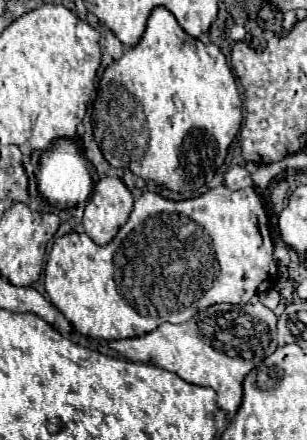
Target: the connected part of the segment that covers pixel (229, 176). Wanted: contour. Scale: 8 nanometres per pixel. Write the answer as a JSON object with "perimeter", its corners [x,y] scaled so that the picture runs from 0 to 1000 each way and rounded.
{"perimeter":[[[765,377],[733,395],[733,423],[752,432],[785,432],[785,427],[811,427],[824,423],[824,405],[818,395],[792,382],[792,377]]]}

